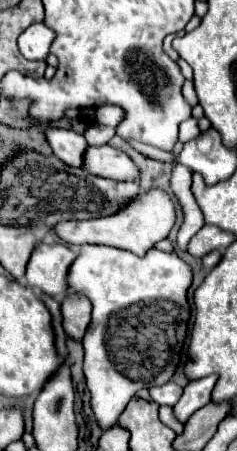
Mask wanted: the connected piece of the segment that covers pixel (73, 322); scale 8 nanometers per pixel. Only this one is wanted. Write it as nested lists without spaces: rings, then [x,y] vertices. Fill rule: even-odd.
[[[70,293],[66,295],[66,299],[60,305],[62,311],[62,325],[68,337],[80,341],[84,337],[86,327],[90,325],[90,313],[92,313],[92,303],[88,301],[88,297],[80,295],[80,293]]]

